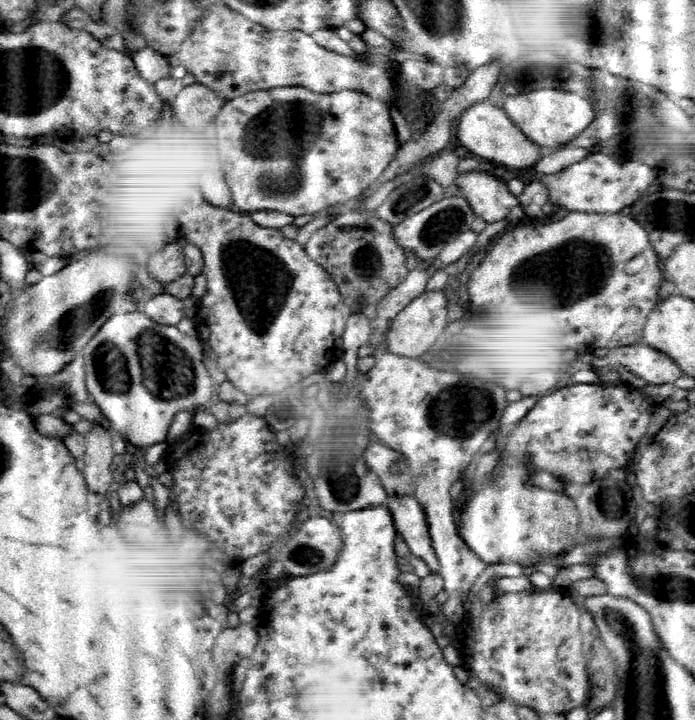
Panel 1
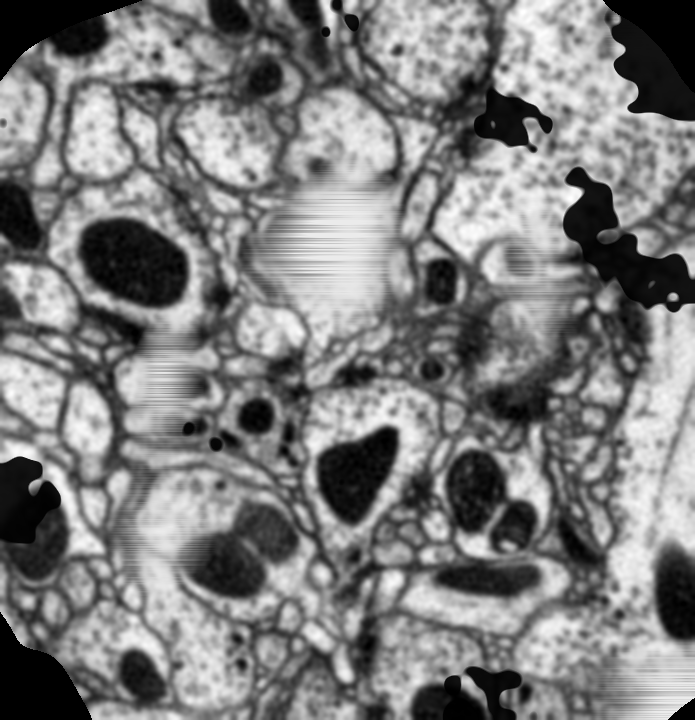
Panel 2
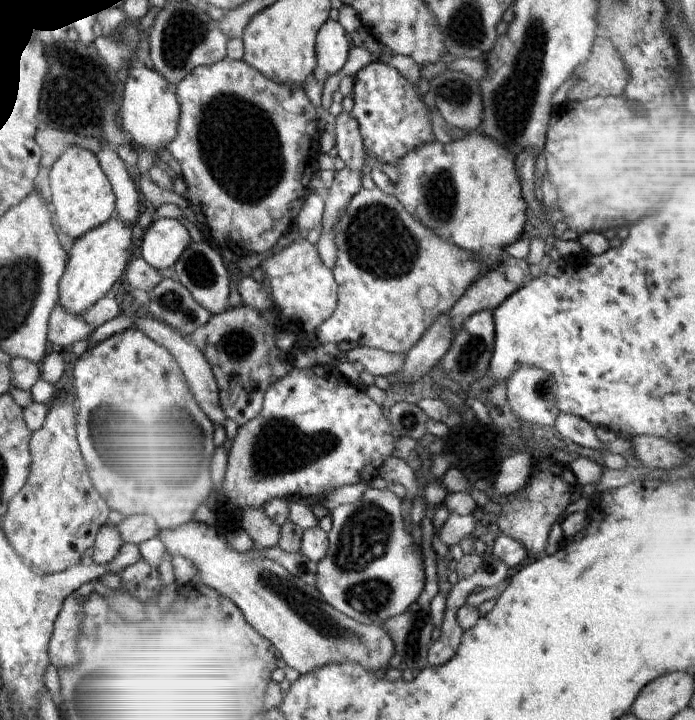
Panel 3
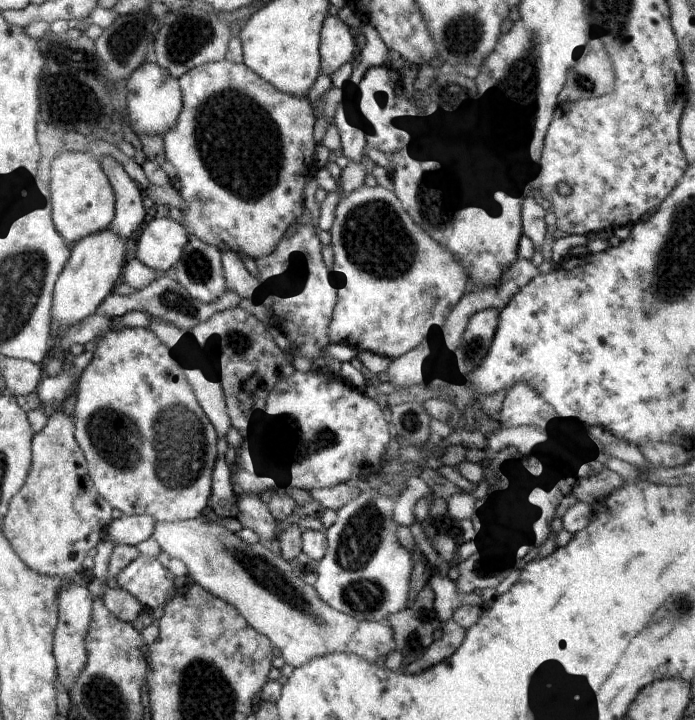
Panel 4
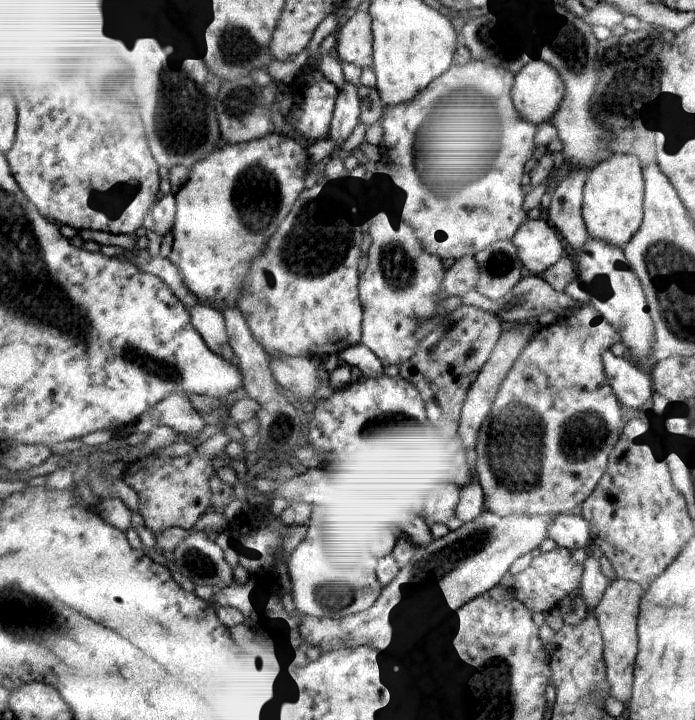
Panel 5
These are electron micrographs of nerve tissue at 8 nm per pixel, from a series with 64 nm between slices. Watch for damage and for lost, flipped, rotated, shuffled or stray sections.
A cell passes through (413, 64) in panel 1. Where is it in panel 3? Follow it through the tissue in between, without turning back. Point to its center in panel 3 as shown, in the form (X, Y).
(65, 328)

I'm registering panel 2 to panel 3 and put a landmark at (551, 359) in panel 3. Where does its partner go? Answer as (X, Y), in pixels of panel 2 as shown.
(507, 233)

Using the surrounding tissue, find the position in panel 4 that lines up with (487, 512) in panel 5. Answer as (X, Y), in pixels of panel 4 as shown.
(207, 512)

